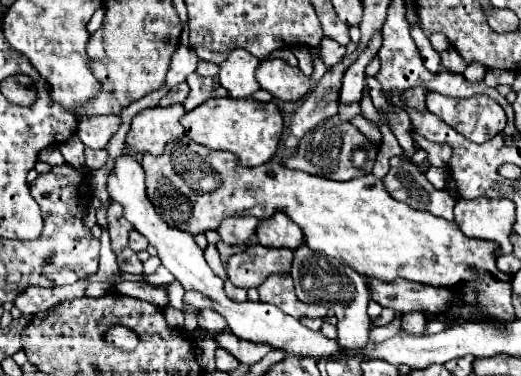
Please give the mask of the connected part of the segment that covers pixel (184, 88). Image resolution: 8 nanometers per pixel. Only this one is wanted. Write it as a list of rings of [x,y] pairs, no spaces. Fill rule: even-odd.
[[[181,83],[179,87],[175,87],[175,89],[171,89],[161,101],[159,101],[159,105],[173,105],[173,103],[183,103],[185,99],[187,99],[187,91],[189,91],[189,85],[187,83]]]

